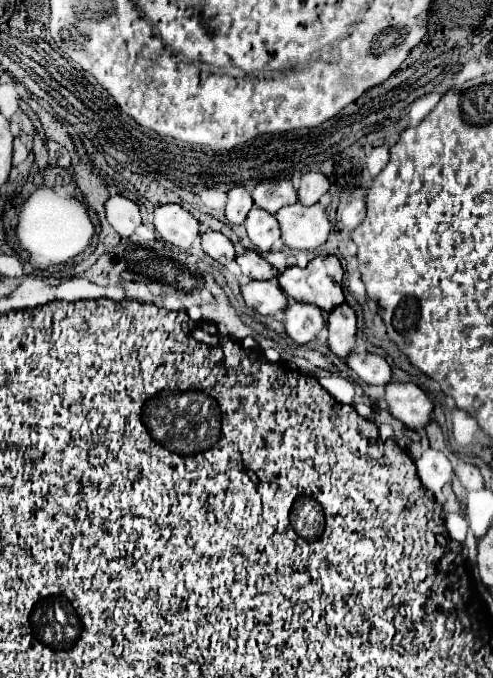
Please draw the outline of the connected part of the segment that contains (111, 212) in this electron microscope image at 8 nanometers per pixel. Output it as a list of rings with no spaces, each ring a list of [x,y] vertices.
[[[111,195],[105,201],[105,217],[121,237],[129,237],[141,225],[139,207],[123,195]]]

